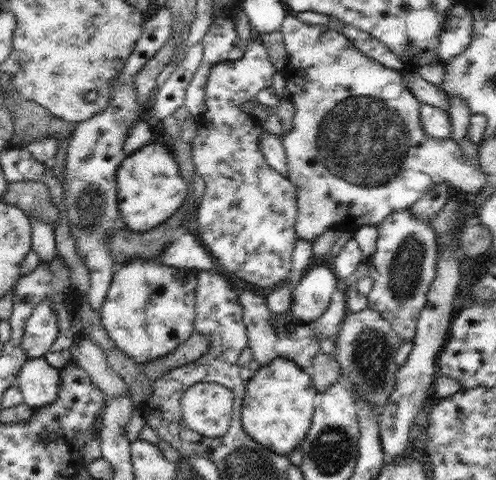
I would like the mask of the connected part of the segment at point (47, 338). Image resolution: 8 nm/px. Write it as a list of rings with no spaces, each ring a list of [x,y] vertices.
[[[51,298],[41,300],[27,318],[22,348],[27,358],[48,356],[52,343],[58,336],[57,316],[51,307]]]

